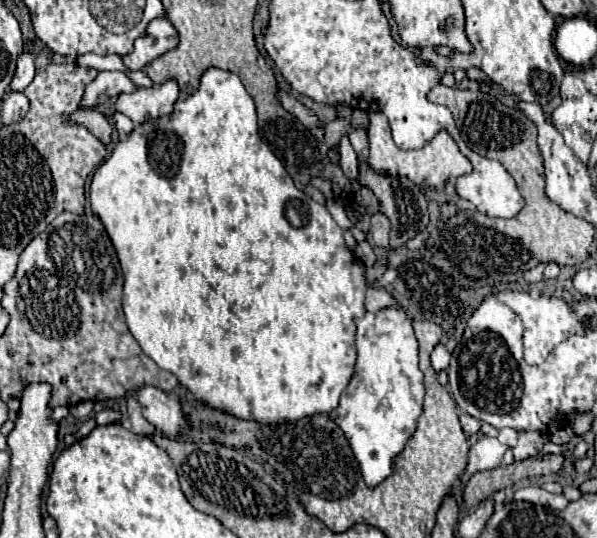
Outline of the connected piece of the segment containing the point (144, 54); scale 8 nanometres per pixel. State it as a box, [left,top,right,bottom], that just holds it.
[123,18,177,70]

